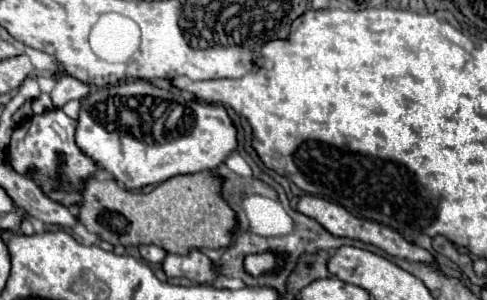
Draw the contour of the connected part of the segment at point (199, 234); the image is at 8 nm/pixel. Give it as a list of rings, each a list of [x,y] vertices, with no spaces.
[[[202,171],[194,175],[178,175],[168,179],[166,183],[158,185],[152,193],[132,193],[122,189],[120,183],[112,179],[92,179],[88,183],[88,191],[84,191],[84,203],[80,203],[78,221],[100,239],[112,245],[124,247],[140,247],[140,245],[158,245],[166,253],[188,255],[192,249],[222,249],[234,243],[234,229],[238,225],[236,213],[222,197],[222,177],[214,175],[212,171]]]

